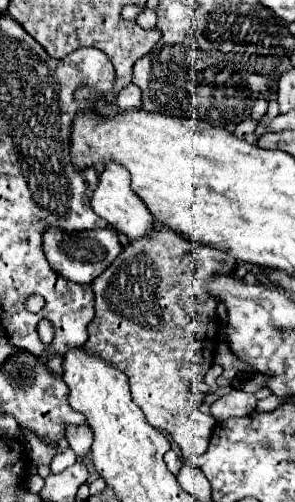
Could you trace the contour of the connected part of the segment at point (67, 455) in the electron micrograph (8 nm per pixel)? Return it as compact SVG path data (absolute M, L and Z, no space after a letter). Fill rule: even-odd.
M66 447L62 453L58 453L58 455L52 459L50 467L52 467L54 473L58 473L58 471L64 471L66 467L70 467L70 465L74 465L74 463L76 463L76 453L74 453L70 447Z

